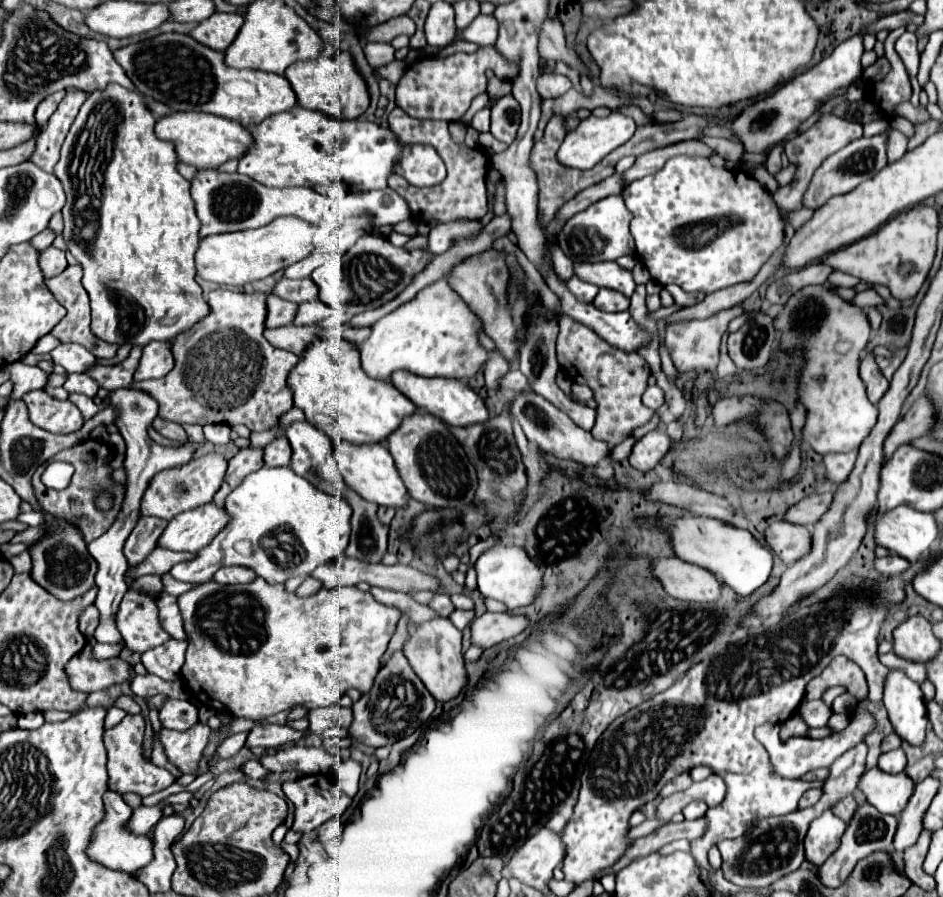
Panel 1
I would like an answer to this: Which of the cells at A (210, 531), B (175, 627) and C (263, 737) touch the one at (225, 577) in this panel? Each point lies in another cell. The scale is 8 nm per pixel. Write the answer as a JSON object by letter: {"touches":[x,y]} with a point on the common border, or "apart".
{"A":"apart","B":"apart","C":"apart"}

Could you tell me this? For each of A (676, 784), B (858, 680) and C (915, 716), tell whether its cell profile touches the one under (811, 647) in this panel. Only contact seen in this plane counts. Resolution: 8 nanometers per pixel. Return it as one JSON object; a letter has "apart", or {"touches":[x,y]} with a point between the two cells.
{"A":{"touches":[671,779]},"B":{"touches":[853,662]},"C":{"touches":[883,684]}}

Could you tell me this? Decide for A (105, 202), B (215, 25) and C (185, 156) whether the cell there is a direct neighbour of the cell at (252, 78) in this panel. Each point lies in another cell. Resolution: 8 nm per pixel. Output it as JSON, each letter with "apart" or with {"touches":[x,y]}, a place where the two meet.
{"A":{"touches":[139,93]},"B":{"touches":[205,44]},"C":{"touches":[214,115]}}

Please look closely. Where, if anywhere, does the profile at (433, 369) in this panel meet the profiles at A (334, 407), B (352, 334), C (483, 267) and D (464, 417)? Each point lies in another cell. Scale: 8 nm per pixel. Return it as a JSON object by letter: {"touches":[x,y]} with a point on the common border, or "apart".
{"A":{"touches":[365,372]},"B":{"touches":[368,338]},"C":{"touches":[466,303]},"D":{"touches":[425,376]}}

